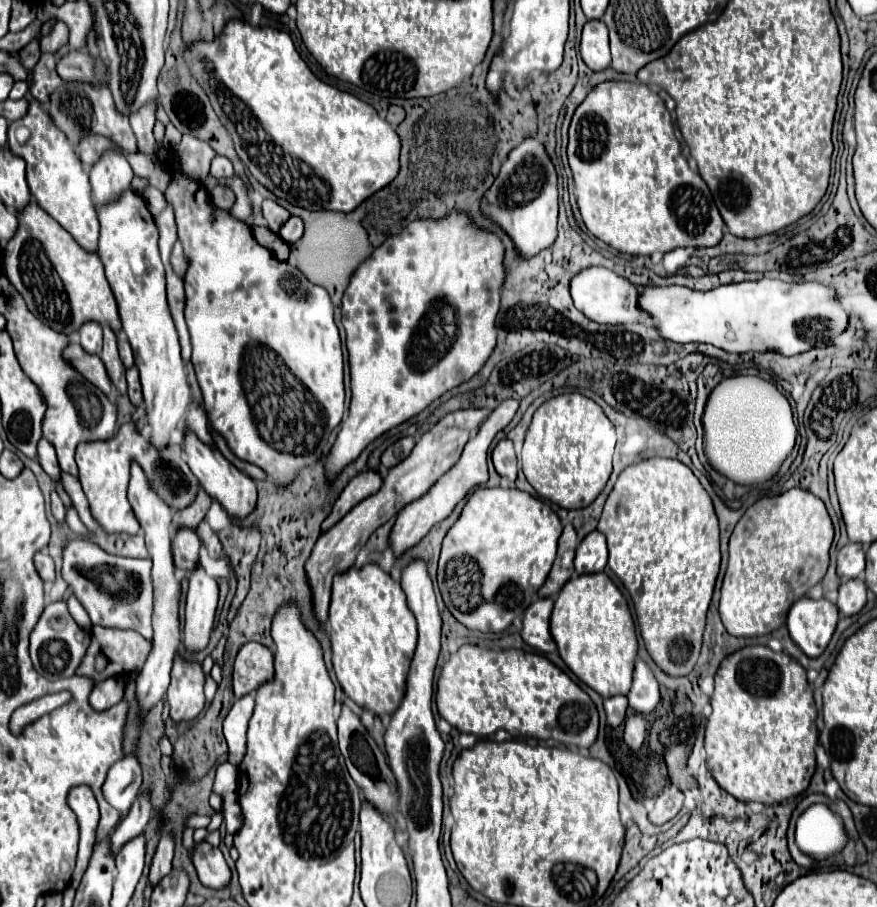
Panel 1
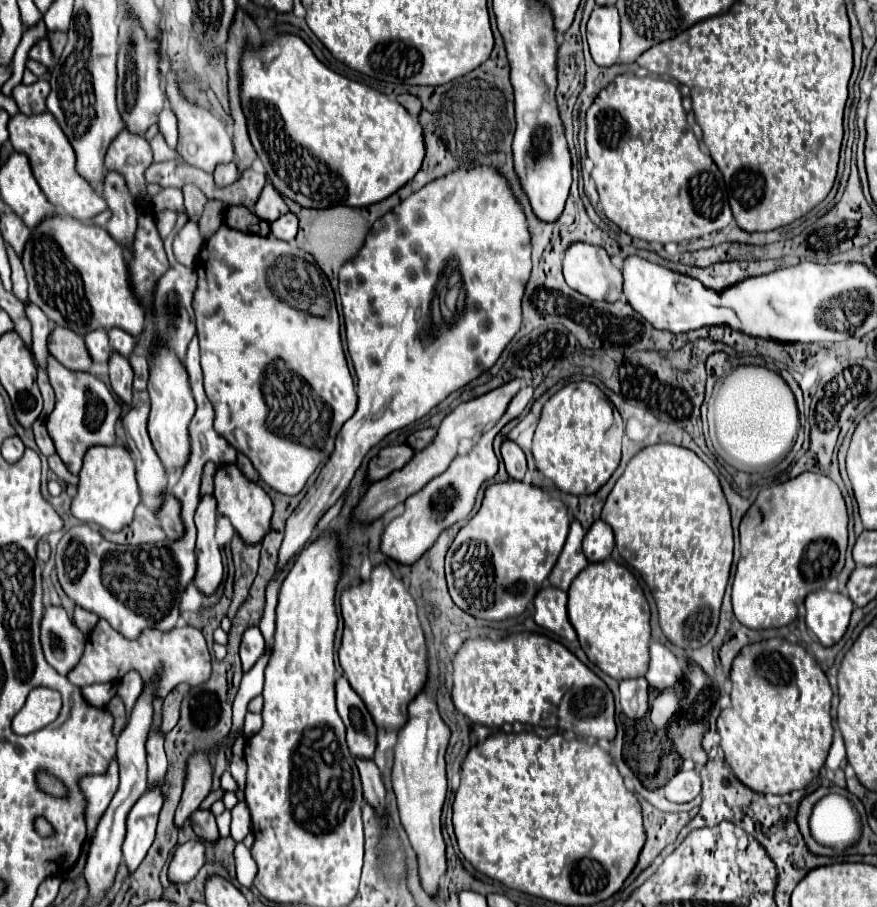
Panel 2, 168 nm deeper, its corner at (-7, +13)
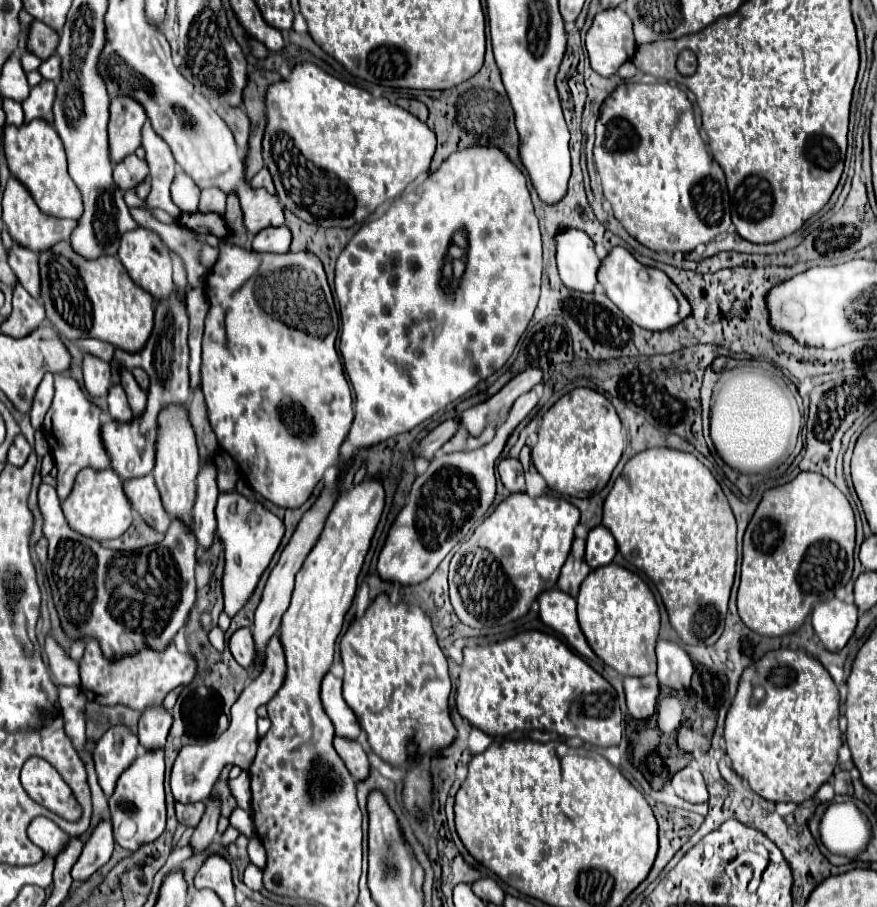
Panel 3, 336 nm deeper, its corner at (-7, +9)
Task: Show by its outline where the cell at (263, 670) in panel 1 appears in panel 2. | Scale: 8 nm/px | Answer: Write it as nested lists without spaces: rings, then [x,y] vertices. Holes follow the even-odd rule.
[[[249,628],[243,634],[241,642],[241,662],[243,662],[243,672],[247,672],[263,654],[265,654],[265,638],[259,628]]]

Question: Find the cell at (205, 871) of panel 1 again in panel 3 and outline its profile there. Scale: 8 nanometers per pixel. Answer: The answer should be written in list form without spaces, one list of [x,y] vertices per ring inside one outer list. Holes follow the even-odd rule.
[[[175,802],[175,812],[177,812],[177,820],[179,824],[185,826],[197,826],[203,812],[205,812],[205,804],[203,802],[193,802],[193,804],[181,804]]]

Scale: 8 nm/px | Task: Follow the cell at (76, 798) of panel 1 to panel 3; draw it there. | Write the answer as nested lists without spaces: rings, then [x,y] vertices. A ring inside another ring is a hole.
[[[111,726],[97,740],[93,760],[105,796],[111,796],[121,772],[137,758],[137,746],[139,740],[127,726]]]

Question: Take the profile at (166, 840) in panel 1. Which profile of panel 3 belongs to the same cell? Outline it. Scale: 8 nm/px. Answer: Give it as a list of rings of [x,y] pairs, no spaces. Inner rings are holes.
[[[275,634],[269,644],[267,644],[267,656],[265,656],[265,664],[261,674],[251,680],[251,684],[245,686],[245,690],[241,692],[239,700],[233,704],[231,708],[231,724],[229,728],[211,742],[205,744],[193,744],[193,746],[185,746],[181,748],[181,752],[175,758],[173,770],[171,770],[171,792],[175,796],[177,802],[205,802],[211,796],[211,790],[223,770],[225,764],[237,764],[241,770],[249,770],[255,752],[257,752],[257,744],[259,744],[259,736],[257,736],[257,708],[267,704],[277,690],[283,686],[285,680],[285,654],[283,654],[283,646],[279,636]]]

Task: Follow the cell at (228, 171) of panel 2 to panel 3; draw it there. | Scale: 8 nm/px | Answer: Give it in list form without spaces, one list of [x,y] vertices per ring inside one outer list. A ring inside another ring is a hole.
[[[207,188],[201,192],[201,200],[199,200],[199,212],[217,212],[217,214],[225,214],[225,200],[227,196],[219,190],[219,188]]]

